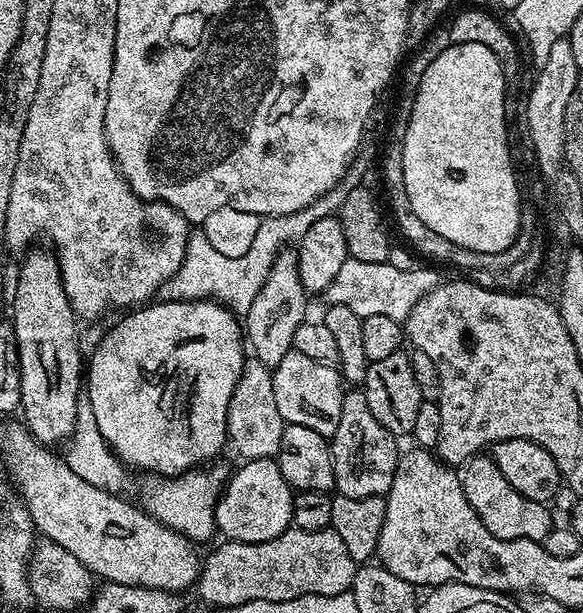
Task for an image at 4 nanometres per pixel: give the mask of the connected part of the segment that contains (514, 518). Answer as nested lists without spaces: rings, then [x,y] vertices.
[[[478,454],[468,457],[464,462],[465,469],[460,469],[459,472],[463,494],[467,494],[467,502],[471,502],[475,514],[479,514],[483,526],[487,526],[487,530],[491,530],[495,538],[545,541],[547,534],[555,526],[554,513],[546,505],[531,502],[531,498],[523,498],[523,494],[519,494],[519,490],[515,490],[515,486],[511,486],[511,482],[503,478],[492,455]]]

